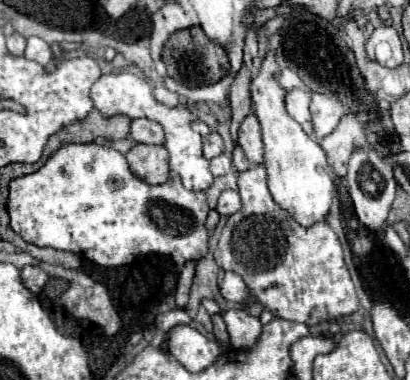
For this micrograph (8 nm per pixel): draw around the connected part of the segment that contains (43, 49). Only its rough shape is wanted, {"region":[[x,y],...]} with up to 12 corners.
{"region":[[27,39],[25,57],[49,65],[51,49],[43,39]]}

